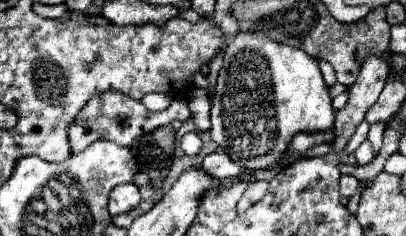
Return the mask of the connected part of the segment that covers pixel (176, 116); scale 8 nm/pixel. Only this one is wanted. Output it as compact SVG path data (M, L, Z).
M103 92L97 94L89 100L89 104L81 110L77 120L73 122L73 128L69 128L69 142L71 142L71 152L83 152L89 144L95 140L111 140L121 146L135 146L143 134L149 134L171 120L185 120L189 118L189 106L183 98L175 98L171 106L163 112L149 112L141 100L133 100L123 92Z

